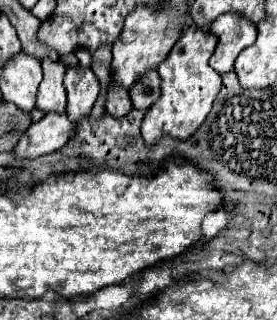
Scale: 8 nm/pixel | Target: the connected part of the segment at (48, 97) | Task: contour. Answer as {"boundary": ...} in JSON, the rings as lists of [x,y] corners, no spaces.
{"boundary":[[[42,59],[42,69],[44,69],[44,79],[40,83],[40,91],[36,95],[36,107],[50,113],[50,111],[66,111],[66,91],[62,85],[64,79],[64,63],[52,61],[52,59]]]}

